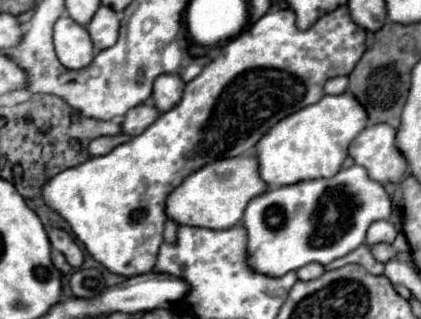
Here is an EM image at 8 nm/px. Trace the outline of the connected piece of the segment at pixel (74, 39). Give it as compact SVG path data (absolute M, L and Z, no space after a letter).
M62 16L54 24L54 48L58 60L70 70L82 70L94 60L94 44L84 26L78 26L70 16Z

